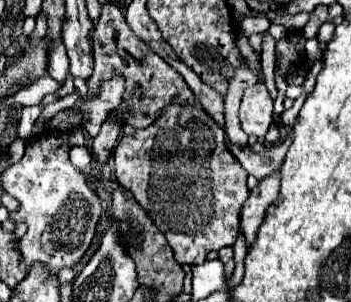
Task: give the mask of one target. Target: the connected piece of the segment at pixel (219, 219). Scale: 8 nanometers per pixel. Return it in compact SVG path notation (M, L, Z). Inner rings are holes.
M199 103L167 105L155 123L145 129L137 129L135 135L123 135L115 147L113 159L115 177L119 183L125 183L139 205L151 215L159 231L165 233L179 265L199 265L205 261L207 253L235 245L239 235L239 211L249 197L247 171L227 149L225 131Z

